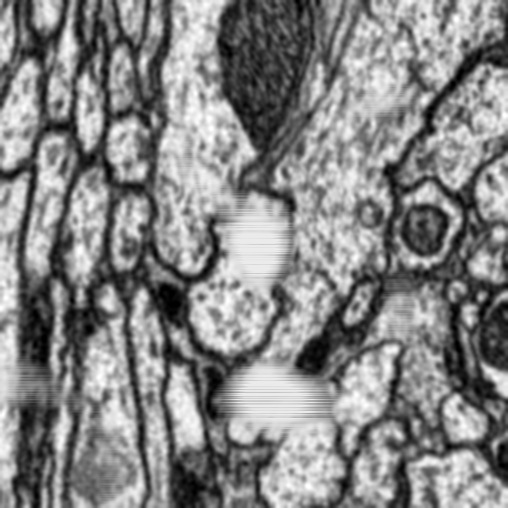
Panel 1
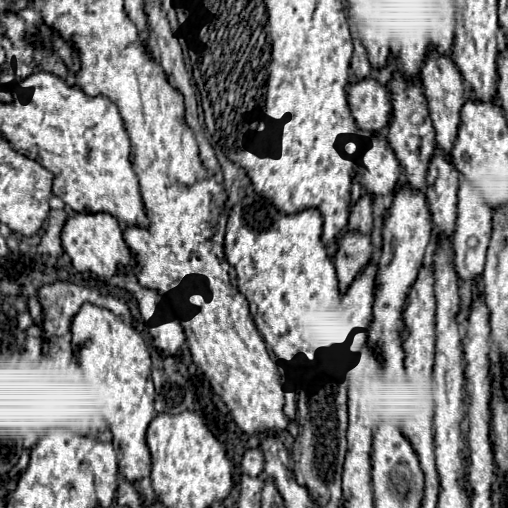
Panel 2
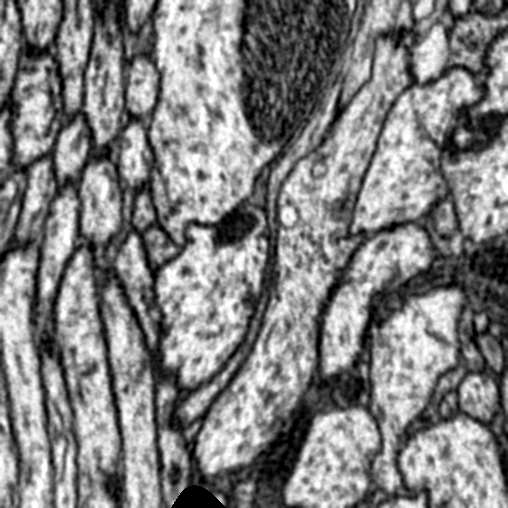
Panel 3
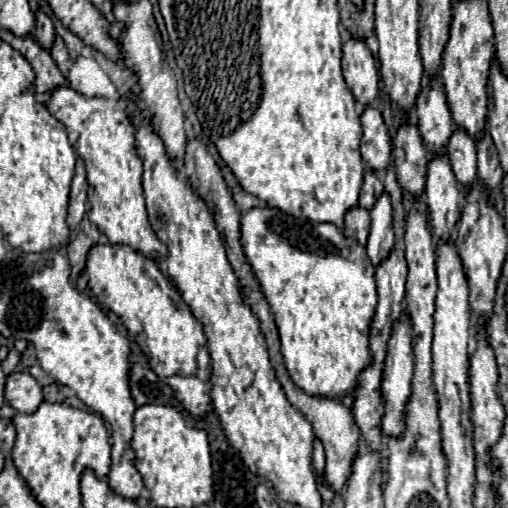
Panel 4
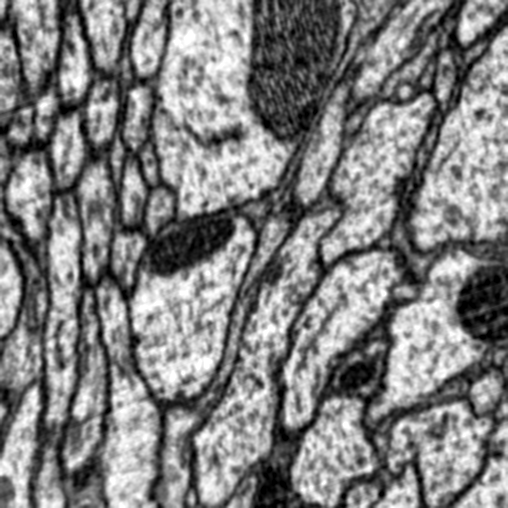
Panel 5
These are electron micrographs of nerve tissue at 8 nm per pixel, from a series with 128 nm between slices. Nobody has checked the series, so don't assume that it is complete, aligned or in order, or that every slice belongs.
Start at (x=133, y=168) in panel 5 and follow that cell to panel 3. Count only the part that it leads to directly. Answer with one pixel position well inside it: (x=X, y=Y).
(x=131, y=267)

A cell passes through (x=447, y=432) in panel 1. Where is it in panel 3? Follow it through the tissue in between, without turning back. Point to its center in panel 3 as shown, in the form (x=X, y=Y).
(x=480, y=395)

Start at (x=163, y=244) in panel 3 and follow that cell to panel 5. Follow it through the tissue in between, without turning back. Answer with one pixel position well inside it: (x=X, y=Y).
(x=160, y=209)

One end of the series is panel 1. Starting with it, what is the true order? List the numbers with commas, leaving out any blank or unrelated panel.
1, 2, 3, 4, 5

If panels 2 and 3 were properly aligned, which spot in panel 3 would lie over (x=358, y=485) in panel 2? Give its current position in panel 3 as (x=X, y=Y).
(x=143, y=506)

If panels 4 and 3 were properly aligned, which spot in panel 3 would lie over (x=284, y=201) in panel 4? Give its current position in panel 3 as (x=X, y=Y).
(x=226, y=206)

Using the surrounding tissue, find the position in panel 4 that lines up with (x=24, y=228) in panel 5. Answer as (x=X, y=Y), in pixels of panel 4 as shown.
(x=490, y=232)

